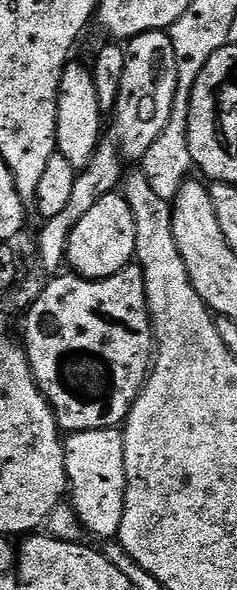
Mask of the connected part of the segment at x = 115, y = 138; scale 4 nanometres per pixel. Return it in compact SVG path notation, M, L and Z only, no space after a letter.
M168 30L148 31L128 40L123 81L119 85L117 103L111 112L113 128L110 131L108 128L107 137L102 138L88 167L78 170L75 190L71 192L67 209L63 209L59 217L51 217L40 224L42 227L41 236L37 239L37 251L41 254L43 270L56 272L56 267L66 262L71 229L75 229L83 213L95 209L100 199L114 194L122 186L127 174L125 159L139 161L147 153L147 149L155 145L155 137L163 133L171 117L176 84L175 49L171 45Z

